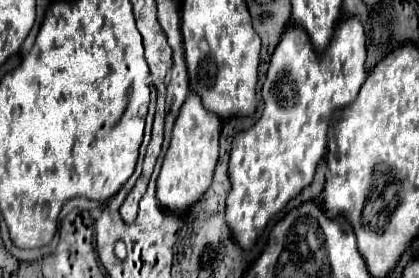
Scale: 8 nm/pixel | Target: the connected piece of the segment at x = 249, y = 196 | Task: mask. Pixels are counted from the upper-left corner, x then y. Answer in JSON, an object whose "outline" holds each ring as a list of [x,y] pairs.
{"outline":[[[345,17],[337,23],[331,43],[321,51],[313,51],[309,47],[309,35],[303,27],[291,23],[285,33],[281,35],[279,45],[275,47],[267,71],[267,79],[263,83],[261,99],[263,99],[263,115],[257,119],[255,125],[241,131],[231,145],[229,155],[229,179],[231,179],[231,193],[227,195],[227,223],[231,227],[233,239],[243,247],[251,249],[257,241],[259,233],[265,229],[269,219],[277,215],[289,199],[293,199],[303,187],[313,181],[317,163],[327,151],[327,123],[335,109],[347,107],[359,87],[367,77],[365,69],[365,35],[363,25],[355,17]]]}

